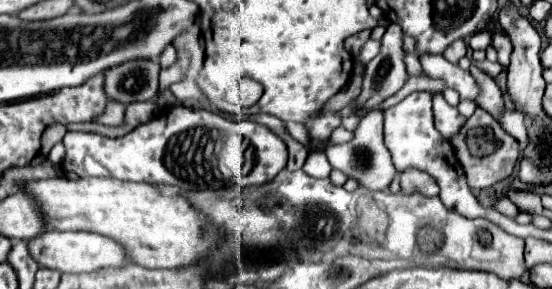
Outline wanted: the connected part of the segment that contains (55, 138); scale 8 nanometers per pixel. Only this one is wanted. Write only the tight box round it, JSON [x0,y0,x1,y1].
[40,124,64,156]

